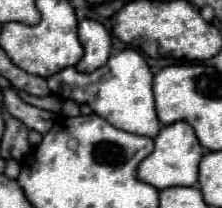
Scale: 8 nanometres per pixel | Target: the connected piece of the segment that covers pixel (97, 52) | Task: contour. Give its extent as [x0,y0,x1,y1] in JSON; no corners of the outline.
[75,18,112,72]

